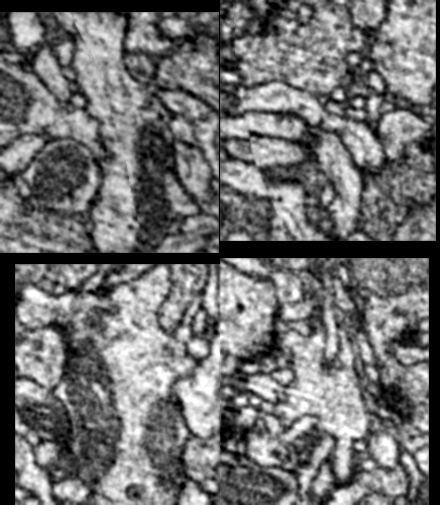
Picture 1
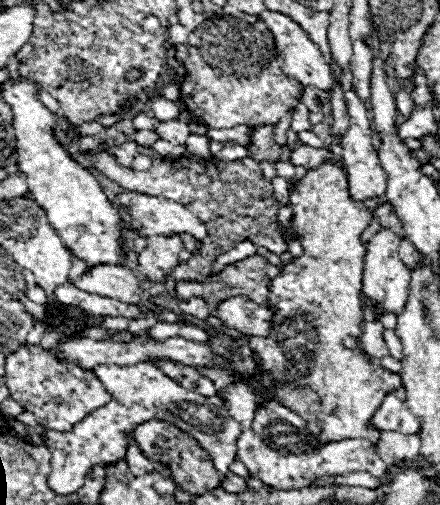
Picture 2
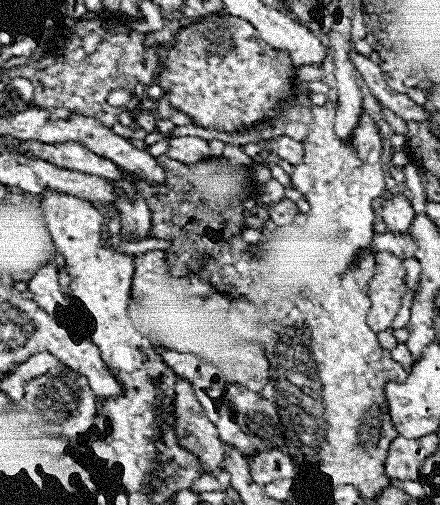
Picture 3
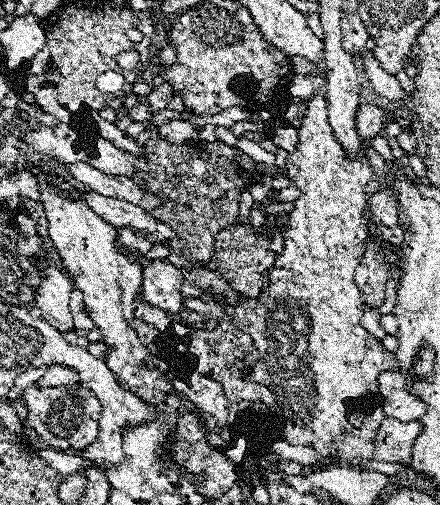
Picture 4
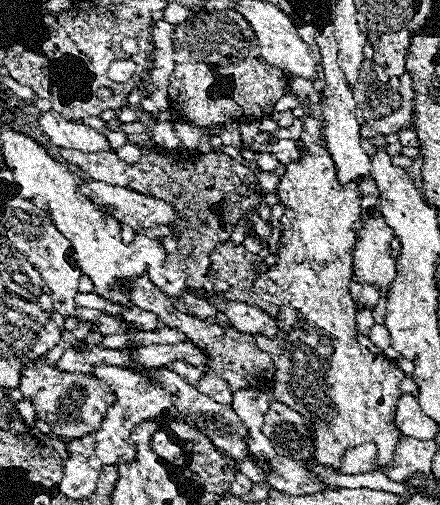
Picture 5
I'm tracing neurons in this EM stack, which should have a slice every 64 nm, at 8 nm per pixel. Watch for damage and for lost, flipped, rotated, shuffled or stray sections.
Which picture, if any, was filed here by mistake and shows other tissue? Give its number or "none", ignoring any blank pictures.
none

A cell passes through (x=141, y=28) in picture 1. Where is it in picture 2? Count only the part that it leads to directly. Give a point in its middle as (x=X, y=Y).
(x=160, y=259)

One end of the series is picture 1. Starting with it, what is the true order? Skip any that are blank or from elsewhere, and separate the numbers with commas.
1, 3, 4, 5, 2

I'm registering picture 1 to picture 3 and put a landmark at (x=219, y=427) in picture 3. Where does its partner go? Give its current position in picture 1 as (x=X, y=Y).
(x=214, y=172)

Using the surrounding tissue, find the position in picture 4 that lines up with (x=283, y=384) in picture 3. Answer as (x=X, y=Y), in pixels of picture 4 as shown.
(x=275, y=369)

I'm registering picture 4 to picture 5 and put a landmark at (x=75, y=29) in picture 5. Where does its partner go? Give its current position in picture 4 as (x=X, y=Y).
(x=80, y=19)

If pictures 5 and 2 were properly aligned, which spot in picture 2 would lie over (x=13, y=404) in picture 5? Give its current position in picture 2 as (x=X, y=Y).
(x=0, y=399)

